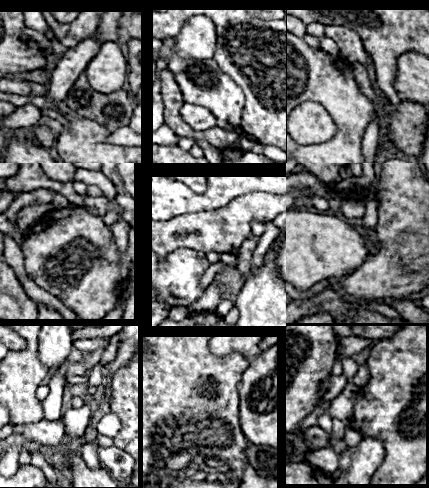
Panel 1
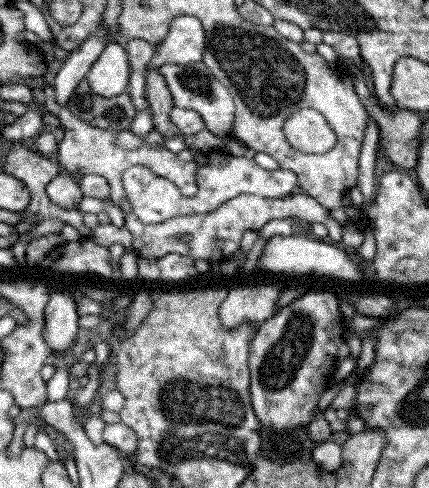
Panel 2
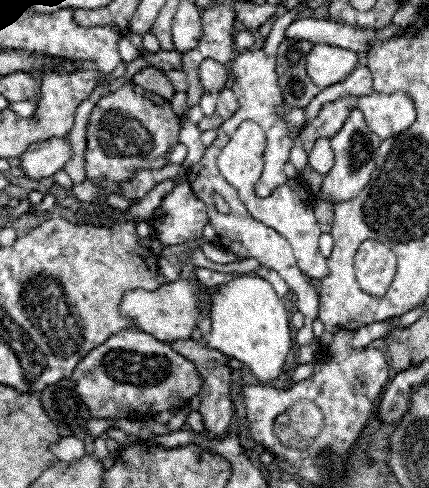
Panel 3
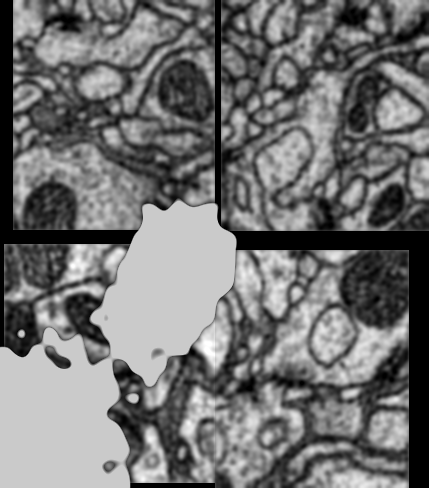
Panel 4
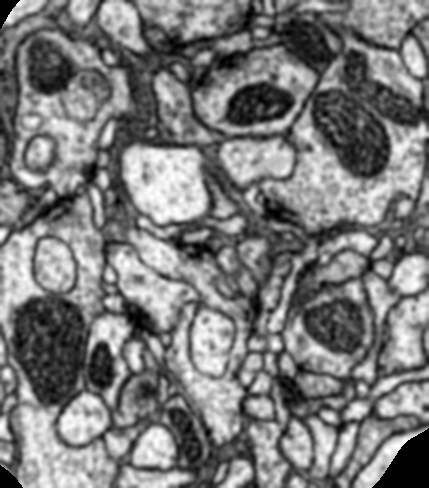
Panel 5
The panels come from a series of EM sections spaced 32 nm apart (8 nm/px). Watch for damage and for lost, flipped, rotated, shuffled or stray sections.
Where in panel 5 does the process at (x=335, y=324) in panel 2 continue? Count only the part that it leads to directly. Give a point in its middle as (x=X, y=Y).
(x=261, y=93)

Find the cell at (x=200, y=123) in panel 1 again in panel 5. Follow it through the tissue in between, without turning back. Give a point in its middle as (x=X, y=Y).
(x=133, y=351)

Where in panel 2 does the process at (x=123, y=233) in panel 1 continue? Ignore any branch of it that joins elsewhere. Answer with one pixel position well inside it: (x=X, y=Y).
(x=129, y=264)

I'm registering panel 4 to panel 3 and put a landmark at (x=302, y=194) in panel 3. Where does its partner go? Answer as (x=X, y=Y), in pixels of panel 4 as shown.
(x=321, y=220)

